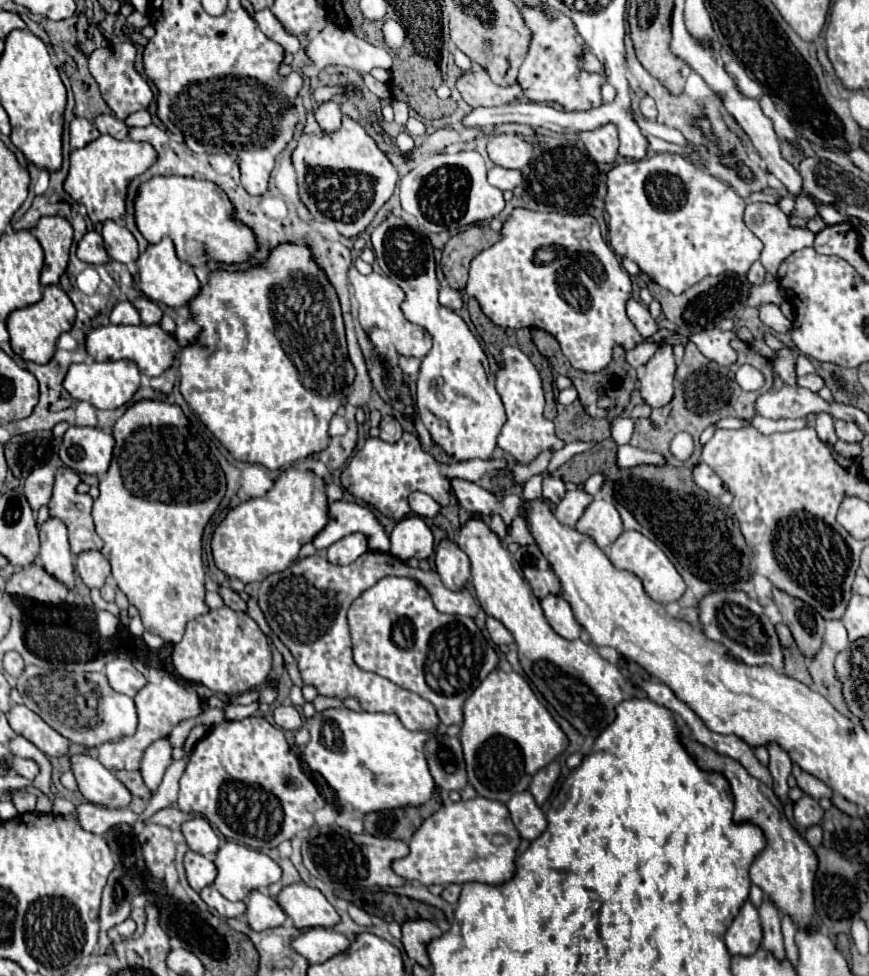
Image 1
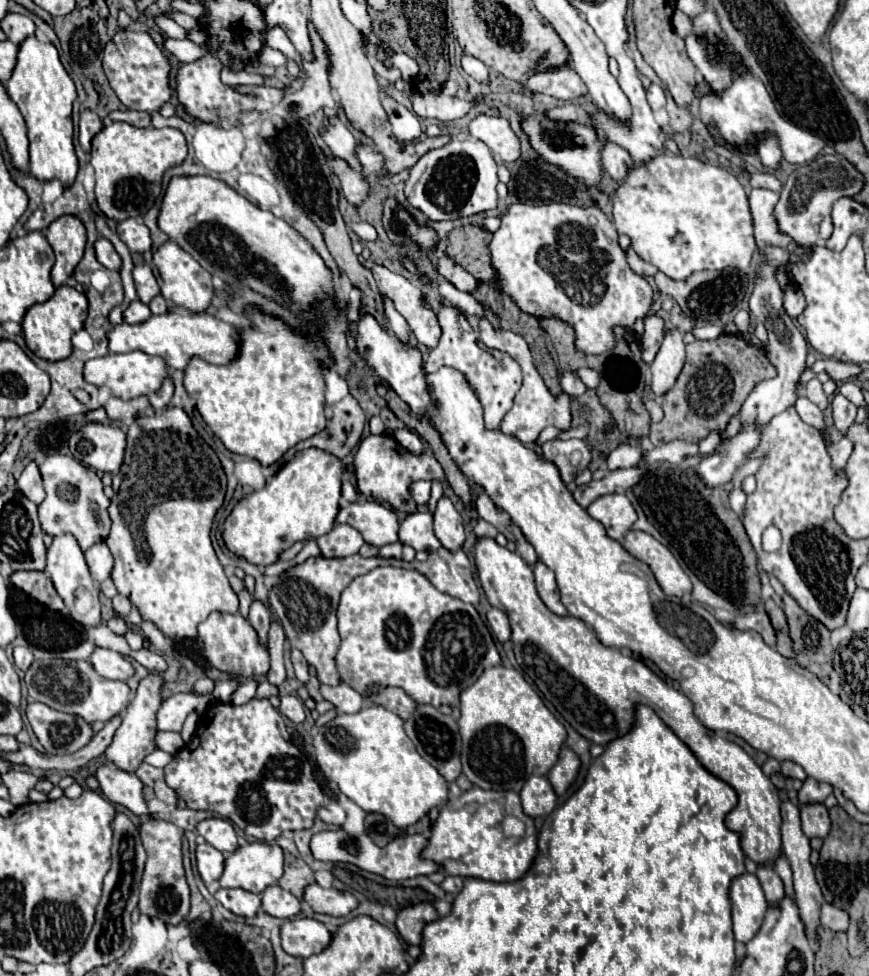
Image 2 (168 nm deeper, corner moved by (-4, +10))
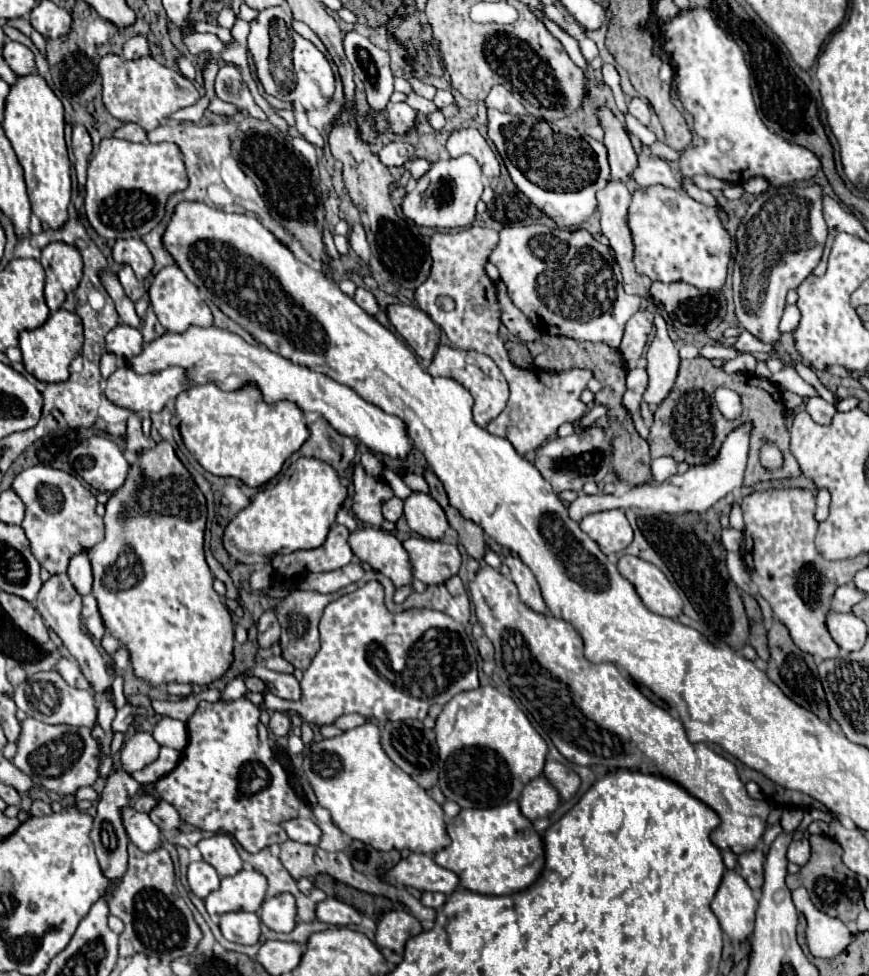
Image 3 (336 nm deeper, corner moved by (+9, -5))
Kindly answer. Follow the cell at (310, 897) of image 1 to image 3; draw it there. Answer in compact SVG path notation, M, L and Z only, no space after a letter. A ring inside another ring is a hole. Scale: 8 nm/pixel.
M327 897L325 901L317 903L315 915L317 915L317 921L329 923L329 925L339 925L339 927L361 923L361 915L351 905L337 901L333 897Z

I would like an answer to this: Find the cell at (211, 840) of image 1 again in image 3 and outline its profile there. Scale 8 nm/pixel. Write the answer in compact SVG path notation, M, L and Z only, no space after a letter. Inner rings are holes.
M213 835L197 843L203 861L207 861L221 877L241 871L241 857L229 835Z

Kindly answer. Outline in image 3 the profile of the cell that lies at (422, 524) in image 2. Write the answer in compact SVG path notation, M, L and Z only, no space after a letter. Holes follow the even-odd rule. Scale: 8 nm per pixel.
M409 537L403 541L403 549L409 553L411 573L425 585L439 585L461 567L461 553L455 545Z

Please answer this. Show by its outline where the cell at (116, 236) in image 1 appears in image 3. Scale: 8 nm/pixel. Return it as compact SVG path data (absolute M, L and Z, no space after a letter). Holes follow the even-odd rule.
M119 239L113 245L113 261L121 265L129 265L137 279L143 281L151 267L153 267L153 257L149 255L149 249L145 247L143 241L139 239Z

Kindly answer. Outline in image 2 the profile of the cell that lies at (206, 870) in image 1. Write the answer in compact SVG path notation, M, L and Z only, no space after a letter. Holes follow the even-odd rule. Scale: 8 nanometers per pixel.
M200 842L196 848L196 864L204 884L210 884L224 872L224 854L212 848L208 842Z

